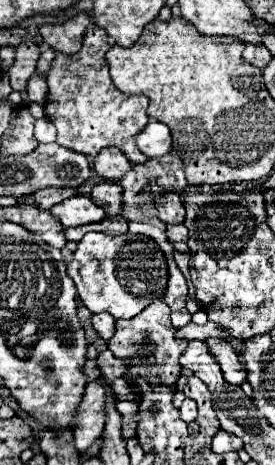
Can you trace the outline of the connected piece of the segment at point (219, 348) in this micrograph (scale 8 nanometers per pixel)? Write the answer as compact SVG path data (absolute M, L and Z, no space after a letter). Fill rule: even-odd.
M214 337L206 339L206 345L208 345L208 351L214 355L214 359L220 363L220 369L222 369L226 381L232 385L240 385L246 379L246 369L242 365L238 353L234 351L234 347L228 341L214 339Z

